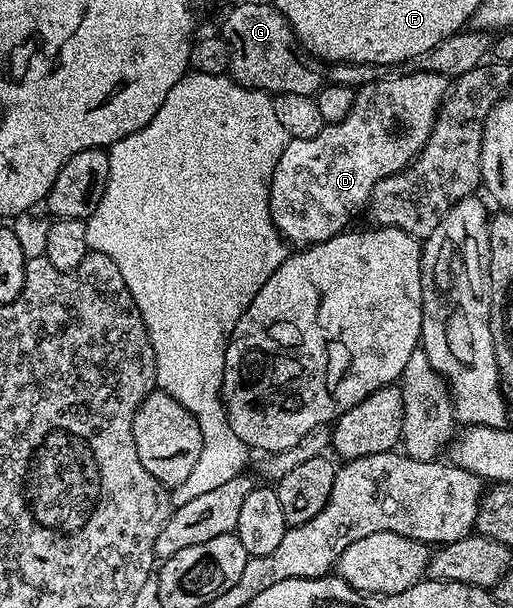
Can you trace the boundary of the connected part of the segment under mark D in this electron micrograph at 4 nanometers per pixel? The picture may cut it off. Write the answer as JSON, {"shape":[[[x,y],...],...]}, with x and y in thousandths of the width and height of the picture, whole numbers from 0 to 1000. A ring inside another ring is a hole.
{"shape":[[[811,120],[712,137],[692,148],[690,171],[671,199],[635,204],[616,225],[567,229],[554,252],[546,252],[546,265],[538,265],[526,299],[530,363],[559,401],[606,406],[610,400],[630,400],[676,378],[688,368],[682,365],[715,345],[729,306],[749,291],[799,273],[823,247],[846,215],[846,194],[879,141],[879,132],[850,120]]]}

